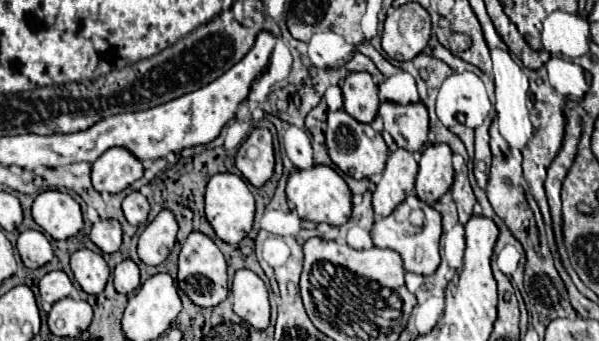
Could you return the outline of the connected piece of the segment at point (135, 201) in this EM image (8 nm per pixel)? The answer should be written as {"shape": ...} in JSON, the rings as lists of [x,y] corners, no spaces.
{"shape":[[[131,192],[123,200],[123,212],[129,224],[143,224],[149,214],[149,202],[141,192]]]}

